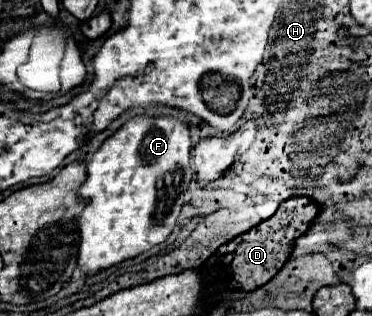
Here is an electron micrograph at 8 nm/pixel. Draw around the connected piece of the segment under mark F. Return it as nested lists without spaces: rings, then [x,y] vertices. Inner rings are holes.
[[[173,115],[131,117],[121,129],[103,141],[87,165],[87,181],[79,197],[89,199],[79,215],[79,265],[85,273],[97,273],[167,239],[185,203],[185,191],[193,181],[191,129]]]

